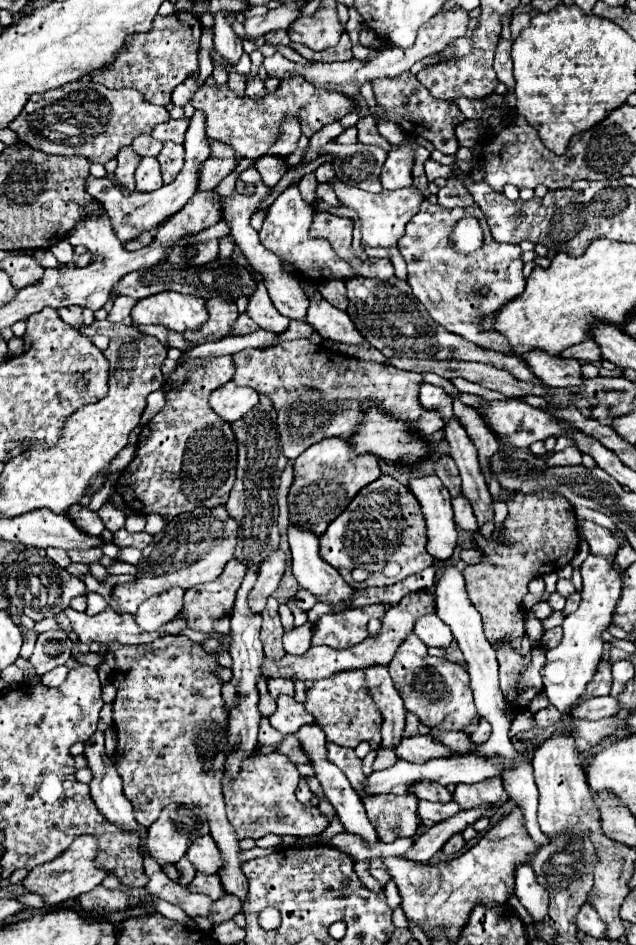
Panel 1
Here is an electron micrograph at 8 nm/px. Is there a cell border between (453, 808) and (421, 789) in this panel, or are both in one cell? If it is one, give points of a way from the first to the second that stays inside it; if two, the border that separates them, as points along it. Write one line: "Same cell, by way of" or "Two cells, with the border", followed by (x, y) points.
Two cells, with the border (419, 801), (427, 800), (430, 802), (446, 803), (452, 801), (453, 799)

